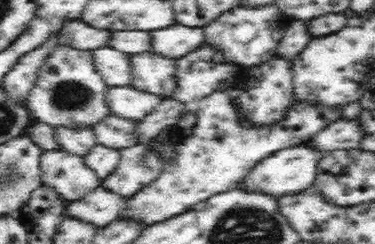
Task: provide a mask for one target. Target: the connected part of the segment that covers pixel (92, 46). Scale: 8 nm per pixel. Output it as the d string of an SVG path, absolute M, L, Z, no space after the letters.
M79 19L63 23L56 36L59 44L79 50L97 50L111 45L113 32L90 26Z

